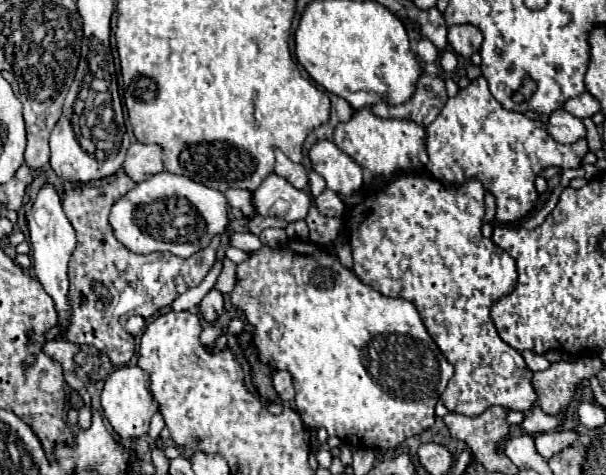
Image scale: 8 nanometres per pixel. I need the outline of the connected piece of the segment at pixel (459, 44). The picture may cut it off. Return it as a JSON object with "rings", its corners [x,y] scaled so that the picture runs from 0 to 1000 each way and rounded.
{"rings":[[[757,51],[757,55],[741,55],[738,84],[757,118],[777,122],[777,114],[784,114],[790,105],[790,97],[797,88],[797,72],[790,59],[777,55],[777,51]]]}

